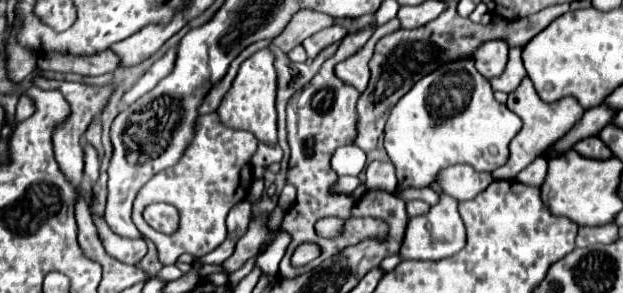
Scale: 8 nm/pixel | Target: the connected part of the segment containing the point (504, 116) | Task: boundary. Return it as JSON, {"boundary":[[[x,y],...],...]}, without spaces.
{"boundary":[[[458,60],[458,62],[452,62],[452,64],[444,64],[440,66],[436,72],[424,76],[420,82],[414,84],[414,88],[400,98],[400,102],[392,108],[390,112],[390,118],[386,122],[386,130],[384,130],[384,148],[392,160],[392,164],[396,166],[396,178],[398,178],[398,186],[396,186],[396,192],[398,190],[404,190],[404,188],[426,188],[430,184],[436,182],[436,176],[442,168],[448,168],[448,166],[454,166],[454,164],[470,164],[476,172],[494,172],[496,168],[504,166],[506,160],[508,160],[508,144],[510,140],[520,132],[522,128],[522,120],[518,120],[518,116],[508,110],[508,106],[500,104],[496,98],[494,98],[494,92],[490,88],[490,84],[486,84],[486,80],[482,80],[482,76],[478,76],[478,70],[474,68],[474,60]]]}

